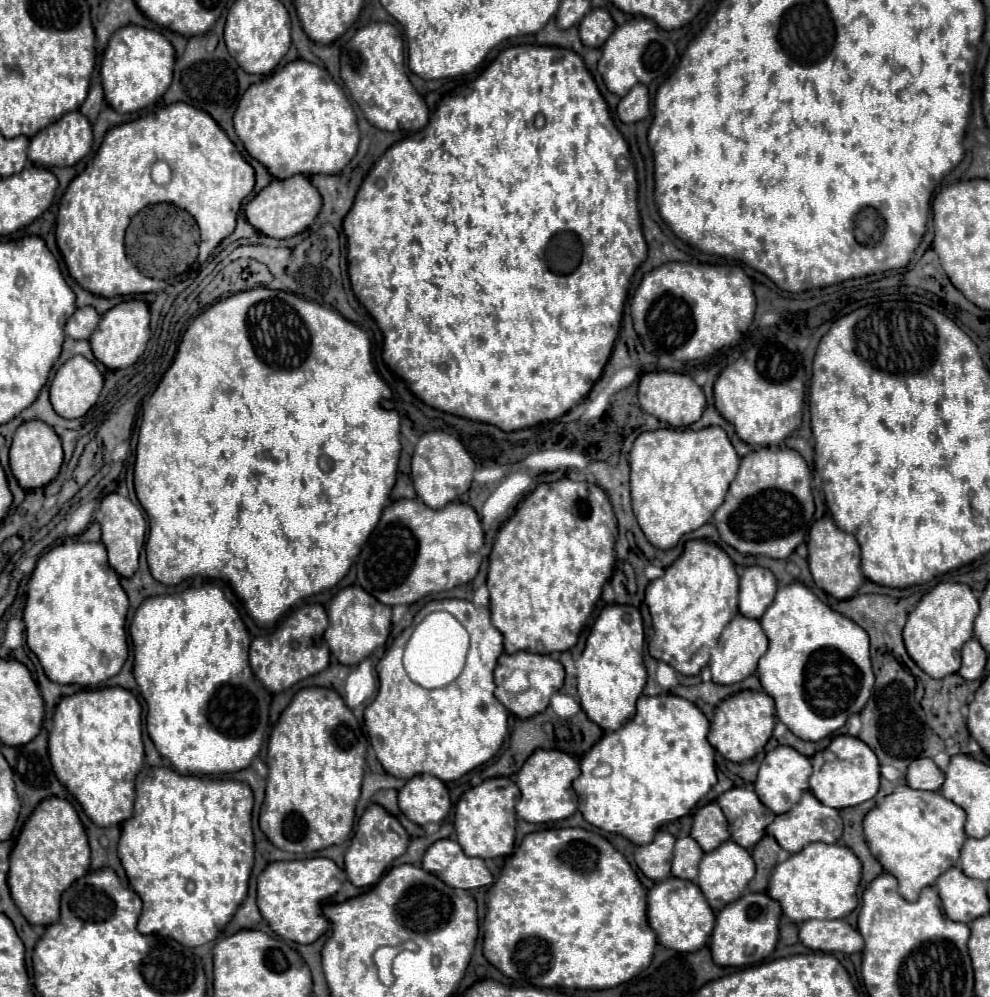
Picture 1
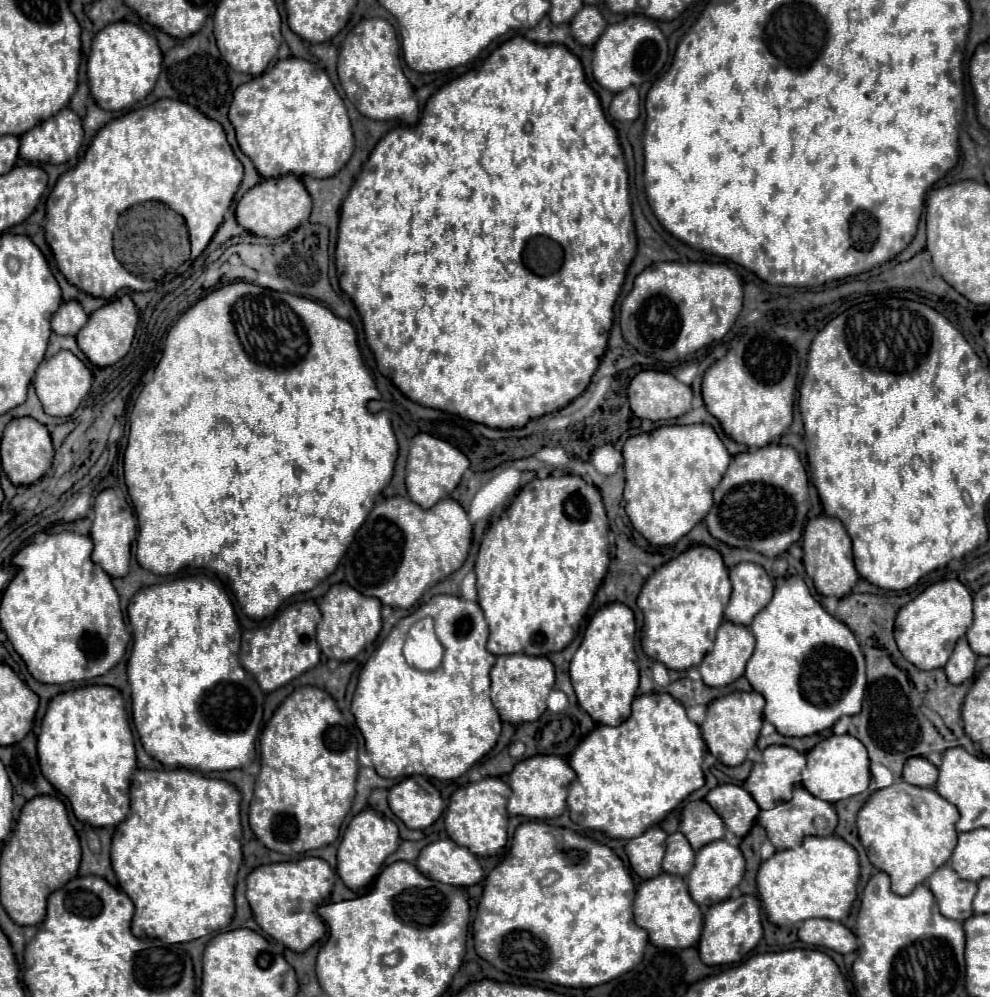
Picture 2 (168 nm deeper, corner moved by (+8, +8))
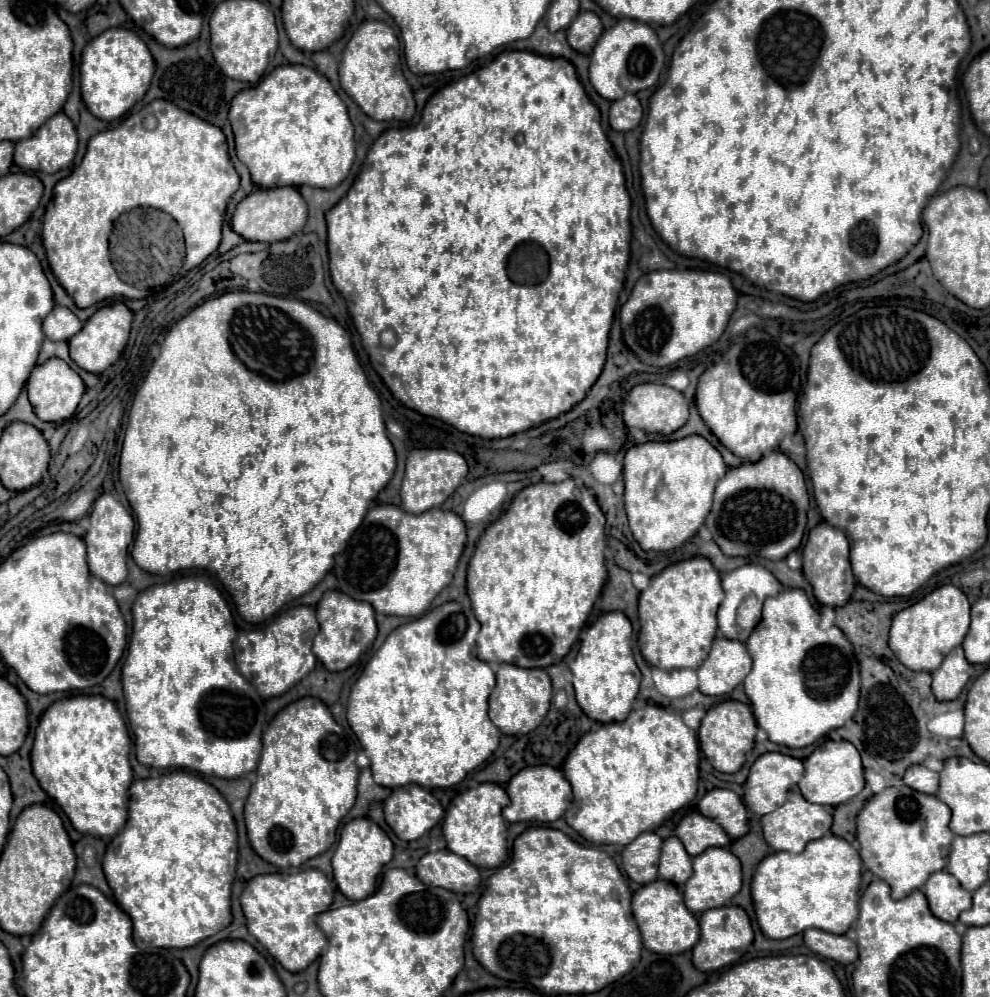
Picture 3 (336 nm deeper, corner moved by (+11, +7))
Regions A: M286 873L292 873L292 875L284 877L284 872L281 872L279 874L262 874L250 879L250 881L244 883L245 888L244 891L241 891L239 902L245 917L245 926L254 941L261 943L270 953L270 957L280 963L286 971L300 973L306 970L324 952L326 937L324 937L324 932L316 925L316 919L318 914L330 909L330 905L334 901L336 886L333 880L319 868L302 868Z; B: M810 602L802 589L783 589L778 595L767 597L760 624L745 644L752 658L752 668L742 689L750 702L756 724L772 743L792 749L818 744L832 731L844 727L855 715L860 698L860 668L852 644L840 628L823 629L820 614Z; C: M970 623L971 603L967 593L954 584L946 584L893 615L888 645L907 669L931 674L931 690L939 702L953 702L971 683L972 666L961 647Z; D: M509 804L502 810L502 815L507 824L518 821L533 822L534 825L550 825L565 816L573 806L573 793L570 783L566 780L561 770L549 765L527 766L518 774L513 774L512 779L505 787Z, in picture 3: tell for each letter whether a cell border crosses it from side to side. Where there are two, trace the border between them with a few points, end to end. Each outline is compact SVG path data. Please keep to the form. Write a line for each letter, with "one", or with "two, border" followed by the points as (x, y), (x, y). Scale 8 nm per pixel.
A: one
B: one
C: two, border (960, 646), (955, 646), (931, 674)
D: one

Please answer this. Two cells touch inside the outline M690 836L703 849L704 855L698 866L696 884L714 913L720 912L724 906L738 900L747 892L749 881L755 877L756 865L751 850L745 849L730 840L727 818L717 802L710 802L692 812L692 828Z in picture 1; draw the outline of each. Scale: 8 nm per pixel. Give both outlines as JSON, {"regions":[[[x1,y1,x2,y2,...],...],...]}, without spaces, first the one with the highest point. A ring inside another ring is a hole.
{"regions":[[[716,801,693,810,690,836,704,853,711,852,730,840,727,818]],[[733,840,723,842,715,850,706,852,698,866,696,884,714,913,720,912,724,906,738,900,747,892,749,881,755,877,756,865,751,850,745,849]]]}

